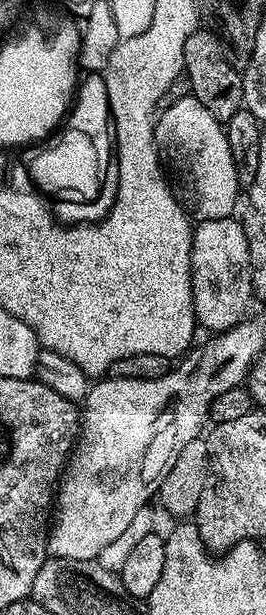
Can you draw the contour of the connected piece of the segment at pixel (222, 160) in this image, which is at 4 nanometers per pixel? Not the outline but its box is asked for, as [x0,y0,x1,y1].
[154,96,240,222]

